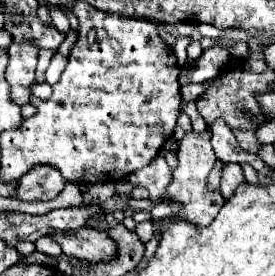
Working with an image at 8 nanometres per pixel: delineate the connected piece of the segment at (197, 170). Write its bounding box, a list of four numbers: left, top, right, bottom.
[159,131,225,235]

